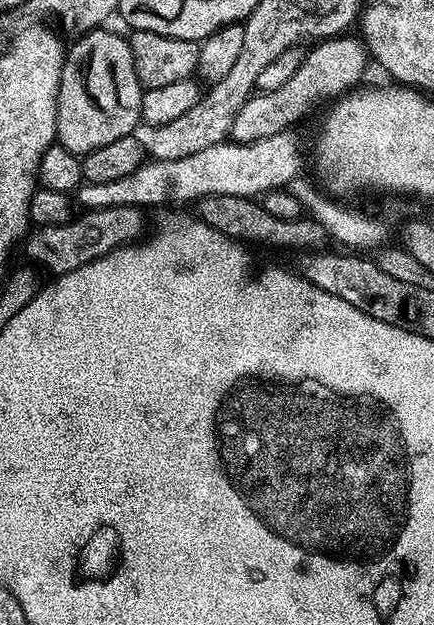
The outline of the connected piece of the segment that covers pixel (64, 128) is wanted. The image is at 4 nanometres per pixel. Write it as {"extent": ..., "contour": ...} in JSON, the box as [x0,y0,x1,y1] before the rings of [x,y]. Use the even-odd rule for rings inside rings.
{"extent":[55,27,144,155],"contour":[[[100,27],[82,34],[76,41],[79,42],[72,49],[70,46],[63,58],[55,135],[58,144],[86,155],[97,151],[97,147],[105,147],[105,143],[130,137],[135,128],[140,128],[144,88],[137,79],[131,42],[126,36]]]}

